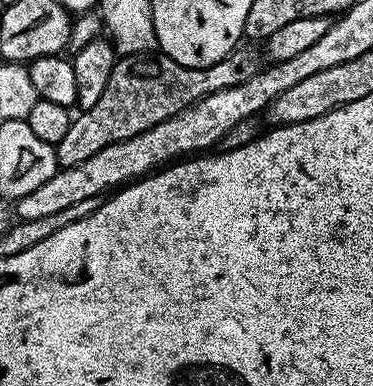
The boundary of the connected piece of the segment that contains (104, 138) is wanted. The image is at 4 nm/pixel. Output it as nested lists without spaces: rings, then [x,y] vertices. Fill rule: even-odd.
[[[233,50],[225,59],[209,67],[178,65],[178,61],[163,53],[125,55],[117,58],[102,97],[89,111],[81,110],[73,118],[66,137],[62,137],[62,141],[55,144],[59,166],[78,165],[86,161],[86,157],[94,157],[98,149],[106,149],[106,145],[114,145],[118,141],[126,141],[126,137],[134,137],[158,125],[158,121],[174,117],[174,113],[186,109],[191,103],[210,93],[218,93],[218,89],[242,85],[242,81],[254,77],[256,72],[261,70],[262,62],[260,63],[254,52],[240,50]]]

